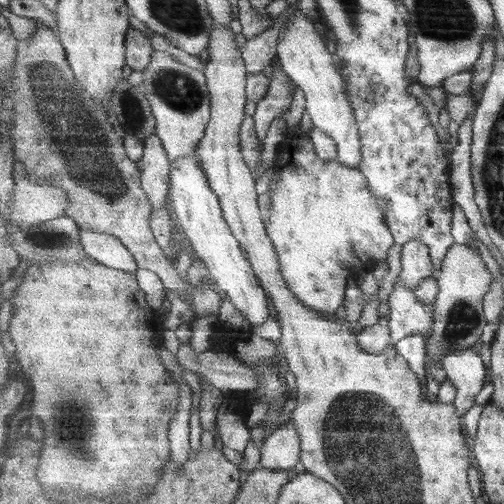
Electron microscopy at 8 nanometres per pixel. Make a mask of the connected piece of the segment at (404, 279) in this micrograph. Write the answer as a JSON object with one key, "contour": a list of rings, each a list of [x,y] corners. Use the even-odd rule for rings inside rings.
{"contour":[[[420,240],[409,241],[401,249],[402,270],[399,281],[415,290],[426,278],[438,272],[434,267],[429,247]]]}

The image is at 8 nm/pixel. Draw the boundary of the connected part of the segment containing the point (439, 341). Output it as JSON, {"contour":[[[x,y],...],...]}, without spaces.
{"contour":[[[457,242],[449,249],[437,277],[440,291],[433,305],[434,331],[427,339],[426,347],[429,361],[438,360],[441,364],[446,354],[471,348],[483,334],[488,323],[484,298],[495,279],[477,249]]]}

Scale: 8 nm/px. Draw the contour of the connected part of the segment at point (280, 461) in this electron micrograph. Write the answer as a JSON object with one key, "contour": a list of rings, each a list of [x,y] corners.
{"contour":[[[293,421],[281,425],[279,430],[272,432],[261,445],[260,449],[260,468],[271,469],[274,471],[289,471],[293,473],[293,469],[301,462],[301,440],[299,432],[295,430]]]}

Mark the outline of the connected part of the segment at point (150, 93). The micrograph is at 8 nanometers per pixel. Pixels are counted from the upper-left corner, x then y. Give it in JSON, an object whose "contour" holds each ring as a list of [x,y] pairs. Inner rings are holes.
{"contour":[[[157,50],[143,72],[141,90],[147,95],[156,118],[157,136],[161,138],[171,163],[195,153],[206,135],[211,118],[211,95],[203,71],[178,62],[169,52]]]}

